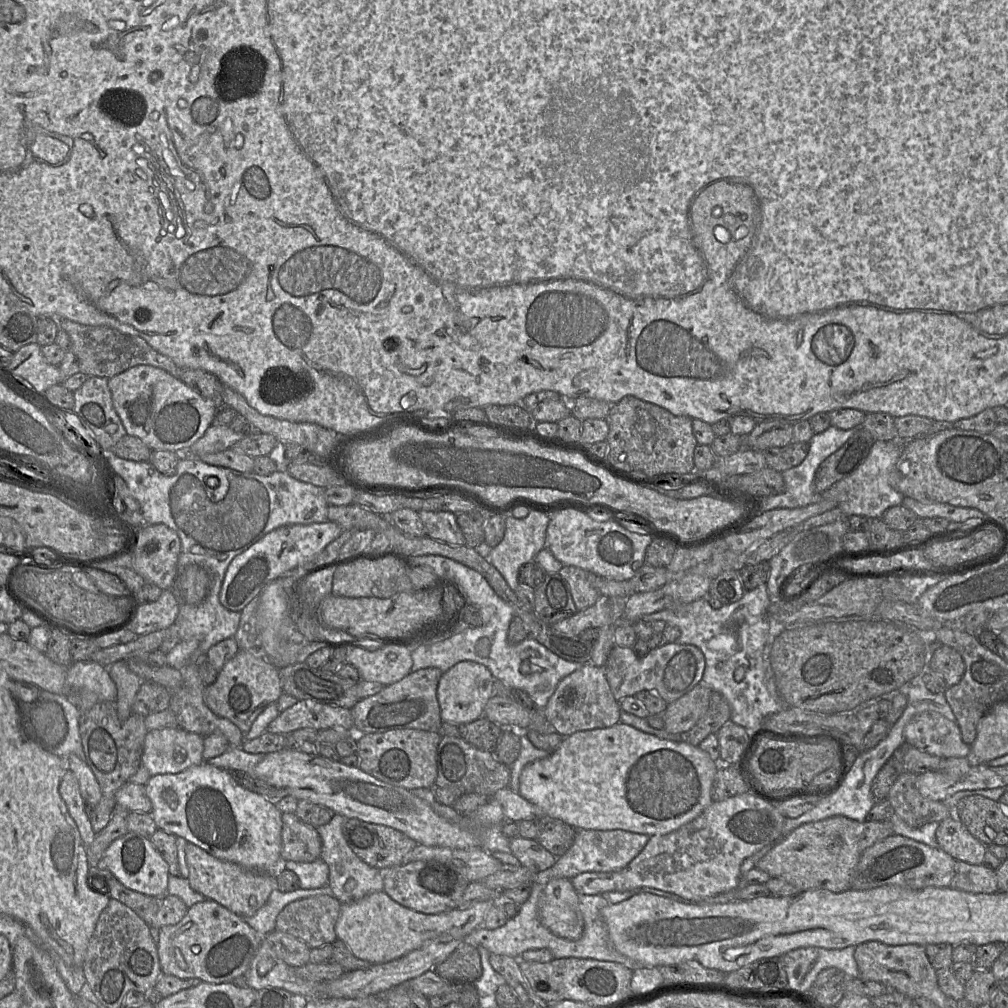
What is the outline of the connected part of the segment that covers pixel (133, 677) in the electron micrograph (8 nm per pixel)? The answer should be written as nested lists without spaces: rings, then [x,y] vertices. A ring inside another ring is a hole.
[[[126,660],[113,663],[108,667],[108,673],[117,687],[118,717],[125,721],[132,714],[132,705],[143,681],[129,668]]]

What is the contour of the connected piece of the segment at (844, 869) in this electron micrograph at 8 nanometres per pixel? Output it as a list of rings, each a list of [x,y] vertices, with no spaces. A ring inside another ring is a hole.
[[[832,816],[794,829],[765,854],[756,867],[771,878],[783,878],[801,892],[825,889],[840,893],[850,889],[851,875],[861,854],[876,842],[893,835],[890,820],[859,822],[845,816]]]

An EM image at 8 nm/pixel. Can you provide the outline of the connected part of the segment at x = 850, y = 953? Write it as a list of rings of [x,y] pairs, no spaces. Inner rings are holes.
[[[856,946],[843,949],[804,947],[791,950],[780,956],[787,974],[788,988],[799,992],[809,992],[817,975],[826,968],[842,970],[848,979],[860,978],[854,958]]]

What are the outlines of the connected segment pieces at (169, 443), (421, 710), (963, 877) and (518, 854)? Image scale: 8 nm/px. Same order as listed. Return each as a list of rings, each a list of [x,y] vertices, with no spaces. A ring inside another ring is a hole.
[[[150,365],[134,366],[109,378],[108,387],[127,435],[138,437],[152,451],[185,452],[205,434],[218,411],[212,399],[204,398],[180,379]]]
[[[438,668],[420,669],[393,684],[384,686],[377,694],[359,700],[351,709],[354,733],[377,733],[393,729],[437,732],[442,724],[437,700],[437,687],[442,674]]]
[[[956,861],[951,887],[970,892],[993,894],[999,891],[996,872],[982,865]]]
[[[520,836],[510,839],[511,854],[521,866],[534,873],[545,871],[556,863],[557,857],[541,846],[536,840]]]

